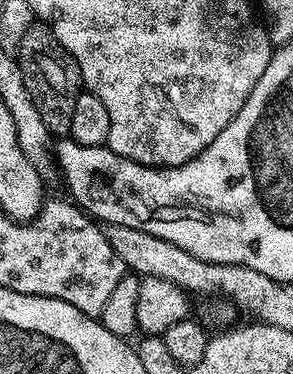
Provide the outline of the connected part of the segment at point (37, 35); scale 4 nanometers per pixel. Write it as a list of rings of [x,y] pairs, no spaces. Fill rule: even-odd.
[[[36,22],[29,26],[29,30],[25,30],[25,38],[21,38],[17,61],[29,98],[36,106],[37,113],[41,114],[41,121],[45,122],[51,136],[70,137],[73,126],[73,105],[77,103],[81,81],[79,67],[69,54],[69,50],[65,50],[65,46],[57,42],[57,38],[46,24]]]

